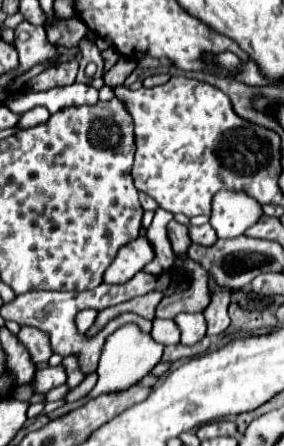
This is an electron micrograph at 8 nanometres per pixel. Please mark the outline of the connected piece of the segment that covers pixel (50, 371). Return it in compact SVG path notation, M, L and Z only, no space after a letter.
M56 366L56 368L44 368L44 370L38 370L34 374L34 380L32 380L32 390L34 394L46 394L48 390L60 386L66 382L66 374L64 374L64 368L62 366Z

